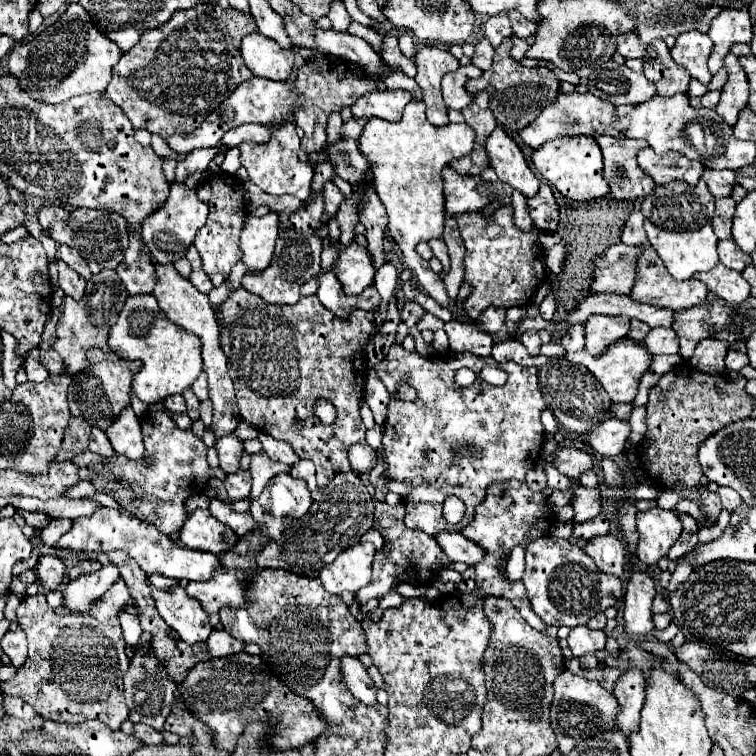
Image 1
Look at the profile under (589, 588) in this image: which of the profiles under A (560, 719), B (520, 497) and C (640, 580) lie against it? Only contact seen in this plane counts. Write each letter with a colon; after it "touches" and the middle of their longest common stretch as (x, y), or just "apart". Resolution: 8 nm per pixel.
A: apart
B: touches (531, 606)
C: touches (623, 590)

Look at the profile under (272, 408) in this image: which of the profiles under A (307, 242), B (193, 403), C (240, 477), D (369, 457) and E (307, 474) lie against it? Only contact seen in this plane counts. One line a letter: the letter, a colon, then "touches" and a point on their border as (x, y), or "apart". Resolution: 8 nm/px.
A: touches (265, 300)
B: apart
C: apart
D: touches (348, 455)
E: touches (313, 467)

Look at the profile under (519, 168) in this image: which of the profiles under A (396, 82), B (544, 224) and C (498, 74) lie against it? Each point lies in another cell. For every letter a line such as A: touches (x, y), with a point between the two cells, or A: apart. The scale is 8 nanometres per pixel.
A: apart
B: touches (537, 190)
C: touches (502, 128)

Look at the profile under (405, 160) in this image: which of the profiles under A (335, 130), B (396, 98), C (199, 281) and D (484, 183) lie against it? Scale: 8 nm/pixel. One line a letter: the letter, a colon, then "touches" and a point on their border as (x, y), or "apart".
A: apart
B: touches (387, 119)
C: apart
D: touches (444, 189)

